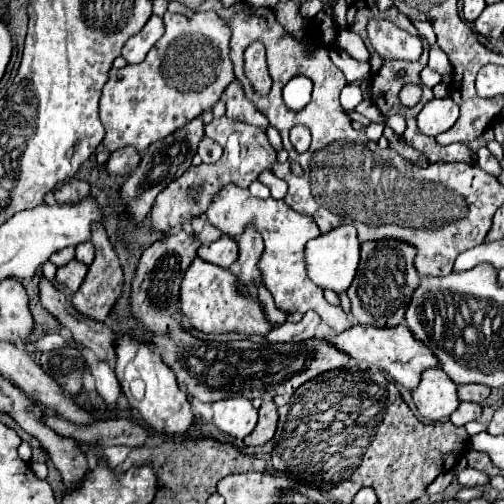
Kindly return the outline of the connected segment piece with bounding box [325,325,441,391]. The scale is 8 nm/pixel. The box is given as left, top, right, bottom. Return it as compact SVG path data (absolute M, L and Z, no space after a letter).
M353 325L351 329L343 331L341 335L325 337L325 339L329 339L333 345L337 345L341 351L351 355L353 359L361 359L361 361L367 361L369 365L379 367L391 379L395 379L397 383L407 387L409 391L413 391L421 383L423 371L441 369L441 363L433 355L433 351L429 351L429 347L425 343L415 339L415 335L407 329L407 325L397 325L397 327L391 327L391 329Z

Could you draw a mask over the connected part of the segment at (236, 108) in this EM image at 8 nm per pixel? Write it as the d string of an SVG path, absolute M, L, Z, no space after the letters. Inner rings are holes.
M233 81L227 89L225 89L225 105L227 105L227 117L235 119L235 121L243 121L249 125L255 125L259 129L267 129L269 121L257 111L253 109L253 103L243 95L243 89L237 81Z

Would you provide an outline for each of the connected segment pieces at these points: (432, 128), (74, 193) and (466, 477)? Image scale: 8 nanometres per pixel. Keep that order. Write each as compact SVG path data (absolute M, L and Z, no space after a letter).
M451 97L431 99L417 115L417 129L423 135L439 135L453 127L459 117L459 107Z
M71 179L69 183L65 183L63 187L59 187L55 191L55 199L57 203L67 203L67 205L75 205L83 199L87 199L91 193L91 187L89 183L85 181L79 181L79 179Z
M467 467L457 475L462 487L483 486L490 483L491 478L482 471Z

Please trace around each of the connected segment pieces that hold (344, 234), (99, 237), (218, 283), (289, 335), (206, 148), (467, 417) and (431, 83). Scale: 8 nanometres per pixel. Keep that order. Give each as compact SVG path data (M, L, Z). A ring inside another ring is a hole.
M339 225L329 233L323 233L305 245L305 269L309 279L313 279L315 285L331 291L347 291L349 283L353 281L353 275L359 265L359 241L357 231L353 225Z
M93 225L91 227L91 243L95 245L95 259L89 267L89 273L83 281L83 285L79 287L79 291L73 295L71 303L77 311L81 311L83 315L89 315L91 319L97 319L97 321L105 321L113 303L117 301L119 293L121 293L121 283L123 283L123 271L119 267L119 259L107 239L107 233L103 229L103 225Z
M199 257L191 263L181 283L181 311L191 319L195 329L205 333L243 331L267 335L273 329L273 325L265 319L259 301L253 297L243 297L237 291L237 277L231 271L211 265Z
M307 311L299 323L283 323L281 327L273 329L265 339L275 343L291 343L291 341L305 341L311 339L321 323L321 317L315 311Z
M204 135L199 142L197 154L201 157L203 163L215 163L221 158L223 149L214 140Z
M461 403L457 411L451 415L451 421L455 427L463 427L469 421L477 421L481 417L481 405L477 403Z
M425 67L420 73L421 83L429 88L433 88L435 85L441 82L441 76L429 69L429 67Z

